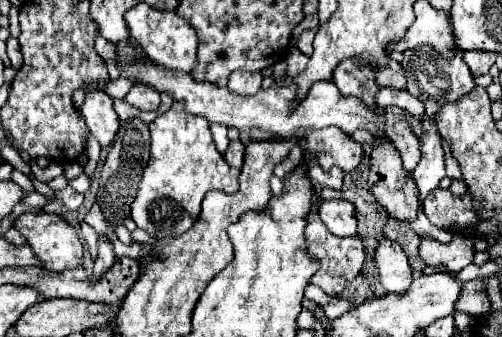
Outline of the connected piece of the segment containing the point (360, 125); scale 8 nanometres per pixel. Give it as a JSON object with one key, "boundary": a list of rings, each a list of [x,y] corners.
{"boundary":[[[138,47],[138,63],[124,69],[120,75],[126,77],[134,77],[140,83],[152,85],[158,91],[166,91],[170,93],[176,101],[186,101],[186,111],[192,115],[204,115],[210,123],[220,123],[228,129],[262,129],[262,131],[270,131],[278,137],[290,137],[292,131],[304,127],[304,129],[322,129],[322,127],[338,127],[344,133],[354,133],[356,129],[366,129],[370,133],[378,133],[384,131],[384,117],[382,111],[374,113],[370,111],[366,105],[362,105],[362,101],[354,99],[354,97],[342,97],[338,87],[332,81],[318,81],[310,87],[310,91],[306,93],[306,97],[298,103],[296,101],[296,85],[288,85],[288,87],[276,87],[272,85],[270,89],[260,89],[256,95],[252,97],[242,97],[242,95],[234,95],[230,93],[226,87],[218,87],[212,83],[196,83],[192,79],[190,73],[178,73],[178,71],[170,71],[170,69],[160,69],[160,67],[146,67],[148,57],[144,55],[144,51]]]}

